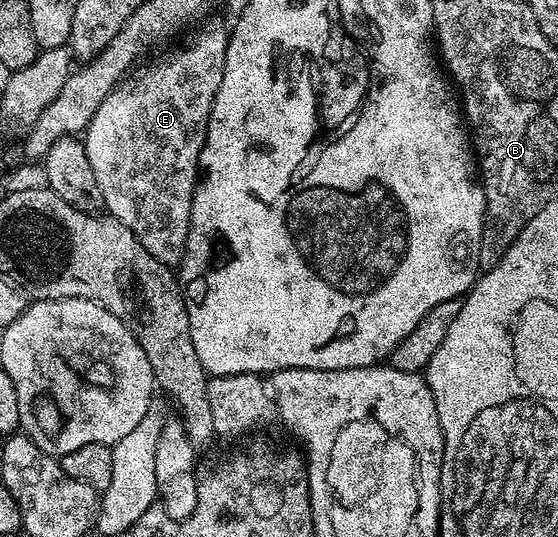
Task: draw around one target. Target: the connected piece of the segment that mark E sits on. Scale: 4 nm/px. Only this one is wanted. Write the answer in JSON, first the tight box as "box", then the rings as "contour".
{"box":[82,27,229,268],"contour":[[[212,27],[209,31],[202,32],[189,47],[184,47],[181,51],[176,51],[173,55],[166,56],[161,63],[156,63],[149,71],[142,72],[129,87],[121,86],[119,89],[111,91],[106,97],[106,101],[102,101],[102,105],[98,105],[98,113],[94,113],[94,117],[88,123],[82,135],[86,157],[90,157],[90,167],[94,169],[94,177],[98,180],[103,210],[107,214],[113,215],[118,221],[122,221],[122,225],[126,225],[126,229],[130,229],[130,233],[134,233],[134,237],[138,237],[138,241],[142,241],[142,245],[146,245],[149,253],[154,257],[158,257],[158,261],[162,261],[167,267],[175,268],[183,260],[184,252],[186,251],[192,198],[196,192],[197,182],[202,174],[200,154],[206,141],[210,109],[214,105],[214,97],[218,93],[218,85],[222,85],[222,69],[226,69],[228,37],[229,32],[225,28],[223,31],[220,27]]]}

